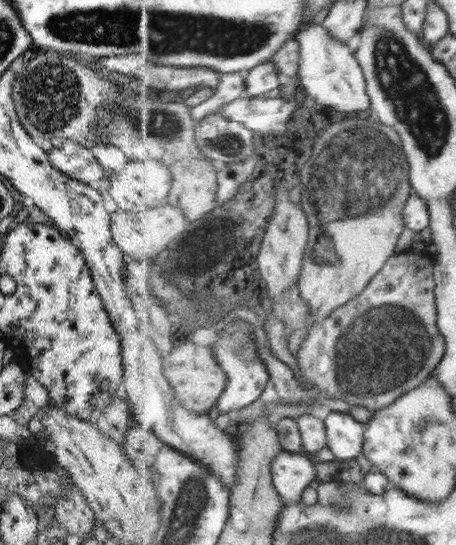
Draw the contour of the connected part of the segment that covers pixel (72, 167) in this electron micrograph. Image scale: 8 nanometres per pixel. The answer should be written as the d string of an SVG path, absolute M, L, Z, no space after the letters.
M66 141L58 149L52 148L46 154L57 171L77 181L87 183L103 178L102 167L90 153L88 145Z

